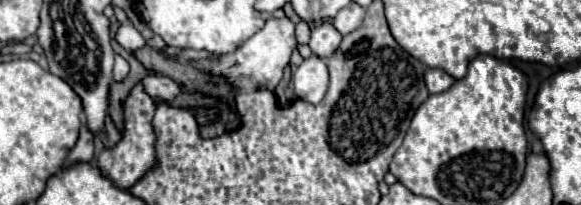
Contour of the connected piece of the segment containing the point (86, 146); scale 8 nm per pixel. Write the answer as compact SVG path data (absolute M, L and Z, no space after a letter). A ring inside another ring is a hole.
M87 125L81 127L81 135L77 145L69 151L67 165L77 165L77 163L91 163L93 161L93 133L87 131Z

